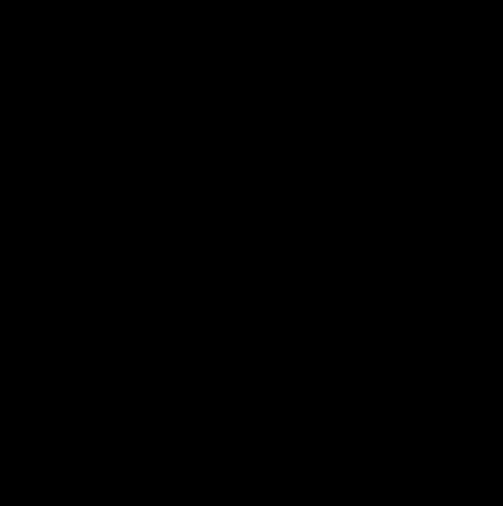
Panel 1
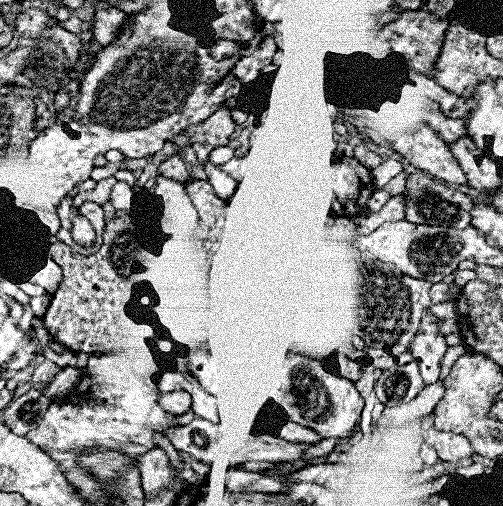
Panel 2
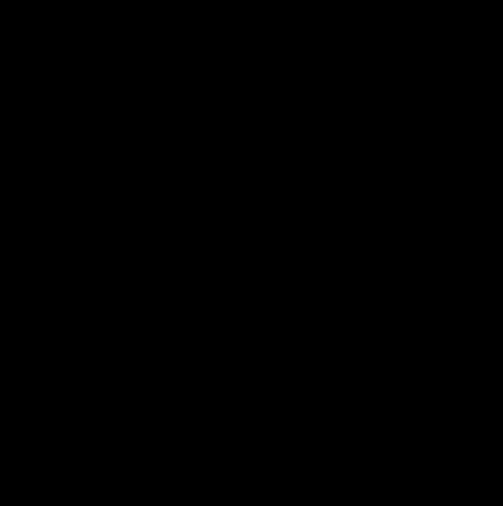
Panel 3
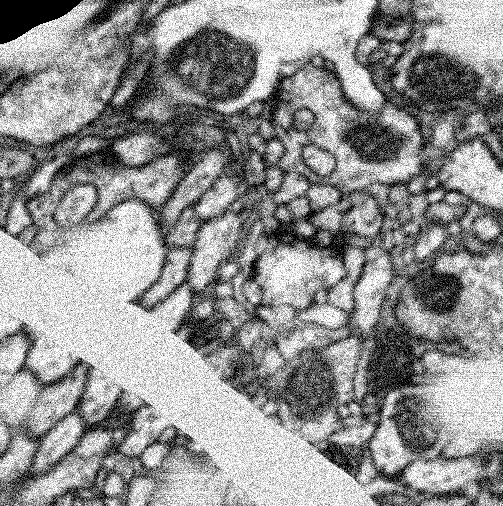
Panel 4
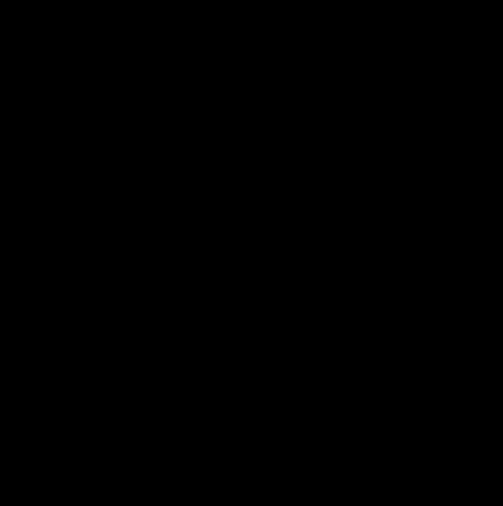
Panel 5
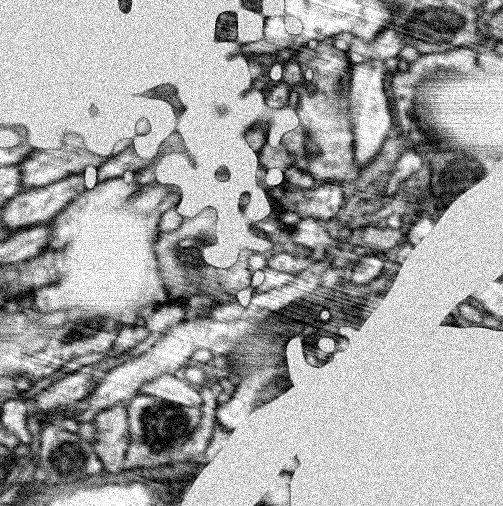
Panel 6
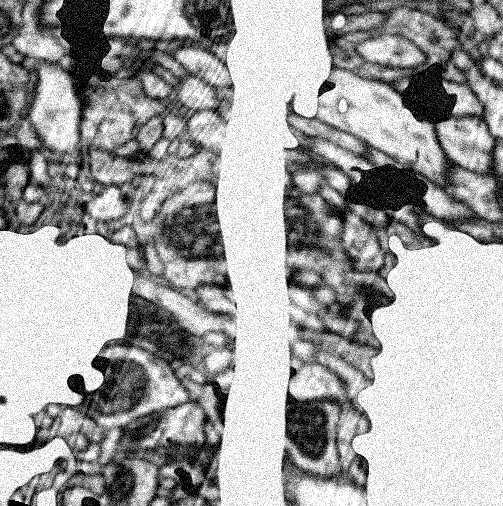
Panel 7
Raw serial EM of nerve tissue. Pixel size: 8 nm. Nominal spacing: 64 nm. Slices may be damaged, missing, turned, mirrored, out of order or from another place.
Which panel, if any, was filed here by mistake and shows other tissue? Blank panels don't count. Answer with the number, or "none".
none

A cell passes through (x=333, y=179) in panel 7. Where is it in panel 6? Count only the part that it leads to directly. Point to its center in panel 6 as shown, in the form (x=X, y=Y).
(x=148, y=201)

